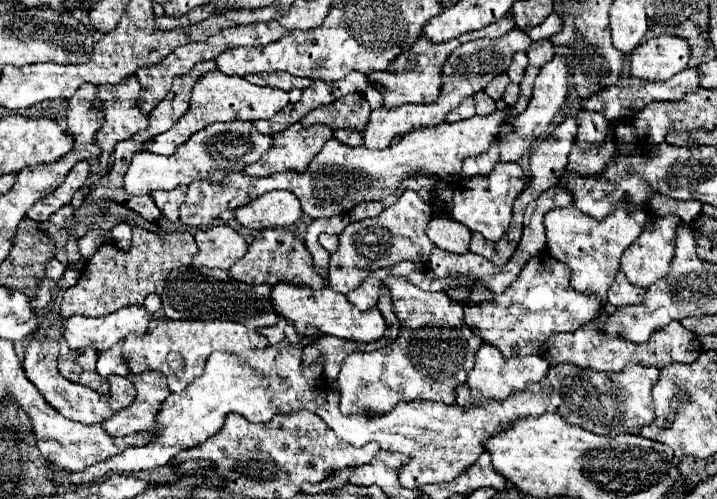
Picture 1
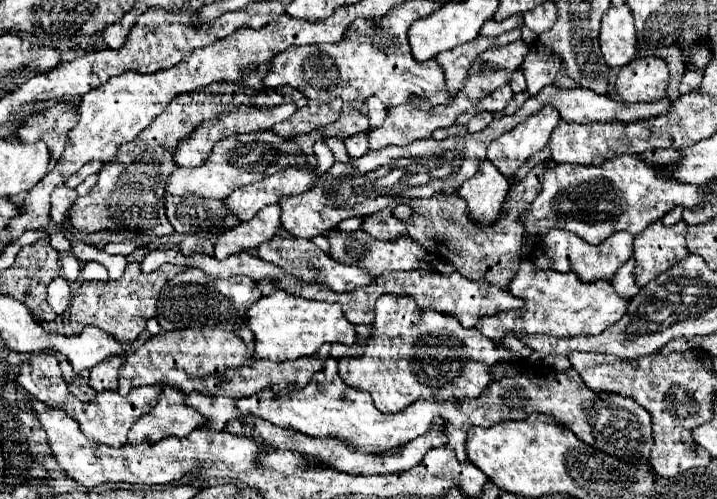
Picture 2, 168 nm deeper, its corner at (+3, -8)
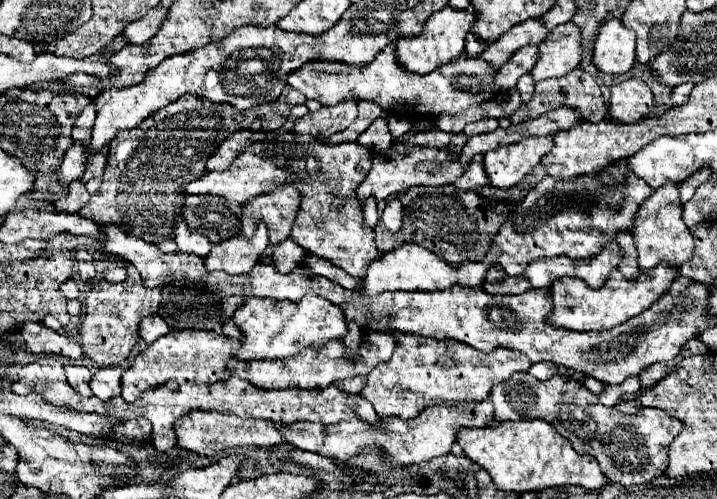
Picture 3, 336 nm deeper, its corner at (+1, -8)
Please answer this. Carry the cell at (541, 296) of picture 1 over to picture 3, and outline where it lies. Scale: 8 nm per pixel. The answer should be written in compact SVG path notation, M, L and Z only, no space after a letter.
M658 265L652 273L642 273L636 279L624 279L618 271L614 271L606 283L600 289L592 289L582 279L566 277L566 279L556 279L550 285L550 295L554 301L552 313L546 317L546 323L552 327L562 327L570 331L604 331L612 329L626 319L642 313L646 307L650 307L672 283L674 275L678 277L676 267L668 265Z

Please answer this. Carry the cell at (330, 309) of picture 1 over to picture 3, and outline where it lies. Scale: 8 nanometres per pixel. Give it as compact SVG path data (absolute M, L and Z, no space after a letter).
M306 295L298 303L248 297L244 305L236 309L234 323L244 333L244 343L238 351L238 359L244 361L252 361L252 359L282 361L286 357L302 353L302 349L308 347L320 349L324 343L332 339L344 339L344 335L348 333L348 325L344 321L342 309L338 309L334 303L318 295Z

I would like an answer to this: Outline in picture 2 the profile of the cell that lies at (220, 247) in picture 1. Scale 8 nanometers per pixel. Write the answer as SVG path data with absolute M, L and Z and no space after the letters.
M186 235L184 241L178 245L182 255L192 255L192 253L206 253L212 255L214 253L214 245L206 239L200 239L198 235Z

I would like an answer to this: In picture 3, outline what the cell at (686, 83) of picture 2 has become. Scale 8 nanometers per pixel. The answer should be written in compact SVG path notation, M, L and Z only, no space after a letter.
M682 83L682 85L678 85L678 87L674 87L672 89L672 101L674 101L674 105L682 105L682 103L686 103L688 101L688 95L690 95L690 91L692 91L692 83Z

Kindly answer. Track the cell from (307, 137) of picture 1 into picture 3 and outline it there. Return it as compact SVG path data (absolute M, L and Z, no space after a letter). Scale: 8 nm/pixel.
M288 183L286 187L278 187L266 195L254 197L250 203L244 205L242 233L252 235L256 225L264 221L268 225L272 243L280 243L288 239L294 217L300 209L300 201L302 195L298 195L298 189Z

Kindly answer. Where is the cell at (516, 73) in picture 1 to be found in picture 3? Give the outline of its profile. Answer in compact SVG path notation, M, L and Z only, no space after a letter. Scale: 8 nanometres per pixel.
M530 73L522 75L522 79L518 81L516 89L520 91L520 95L522 95L522 101L524 101L524 103L526 103L526 101L530 101L530 99L532 99L532 95L534 95L534 79L532 79L532 75L530 75Z

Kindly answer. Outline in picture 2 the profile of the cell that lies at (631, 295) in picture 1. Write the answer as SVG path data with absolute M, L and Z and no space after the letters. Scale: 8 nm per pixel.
M630 257L630 259L616 271L616 275L612 277L612 285L614 285L616 293L618 293L620 297L624 297L624 299L632 299L632 297L640 291L640 287L638 287L636 281L634 281L634 257Z

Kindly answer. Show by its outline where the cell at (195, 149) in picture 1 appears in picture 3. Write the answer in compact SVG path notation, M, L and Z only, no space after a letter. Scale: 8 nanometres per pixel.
M282 133L282 139L252 143L252 147L246 147L246 151L234 159L230 169L202 175L198 181L186 185L186 193L208 193L246 203L254 195L274 191L284 183L294 183L304 199L304 211L300 211L300 245L308 253L342 267L348 275L364 277L370 261L380 255L372 229L362 223L362 203L354 193L370 171L370 159L372 151L358 143L324 145L318 139L310 139L310 135Z

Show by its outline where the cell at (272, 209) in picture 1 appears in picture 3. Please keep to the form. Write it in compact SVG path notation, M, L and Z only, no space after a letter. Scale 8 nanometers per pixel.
M256 227L254 237L234 237L226 239L222 243L216 243L208 257L204 259L206 267L212 269L222 269L230 275L240 275L248 273L258 261L266 245L270 243L266 227Z

